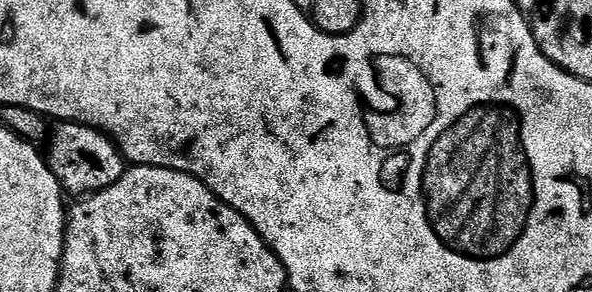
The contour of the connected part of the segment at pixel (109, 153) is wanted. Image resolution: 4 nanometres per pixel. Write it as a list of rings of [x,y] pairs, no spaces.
[[[61,121],[51,130],[46,141],[46,160],[50,171],[58,179],[61,190],[73,198],[79,199],[90,193],[97,193],[122,179],[126,171],[124,155],[111,137],[91,129],[88,125],[79,125],[73,121]]]

